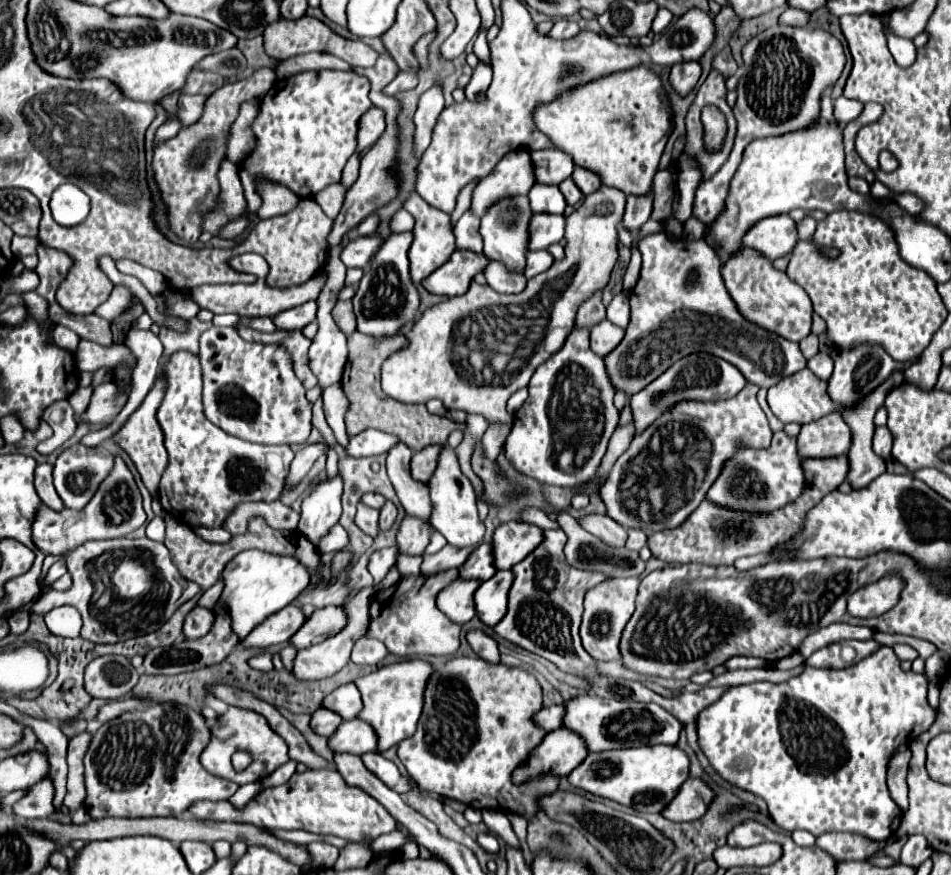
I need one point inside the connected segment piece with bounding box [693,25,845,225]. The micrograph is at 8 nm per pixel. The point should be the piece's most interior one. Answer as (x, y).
(785, 69)

